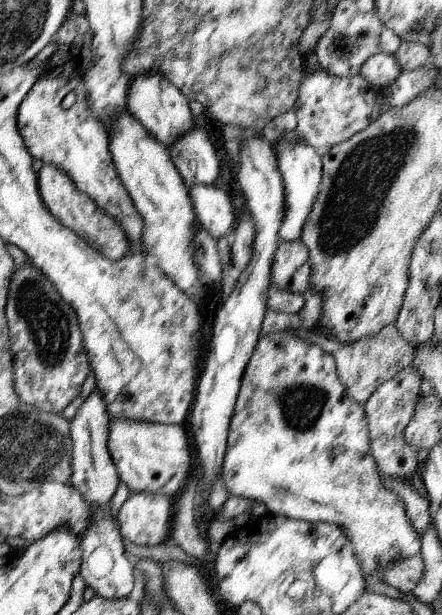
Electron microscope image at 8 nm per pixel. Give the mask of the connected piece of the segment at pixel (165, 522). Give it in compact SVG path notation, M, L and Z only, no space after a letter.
M130 494L117 515L121 536L138 546L170 542L173 502L161 494Z

